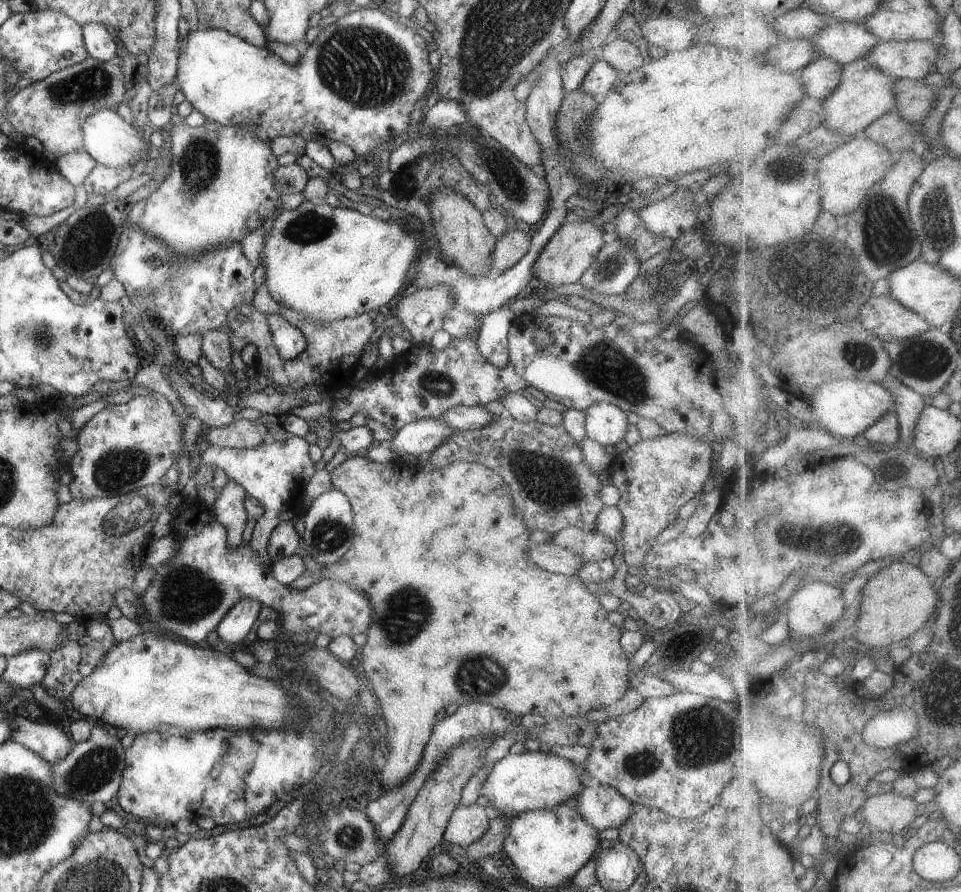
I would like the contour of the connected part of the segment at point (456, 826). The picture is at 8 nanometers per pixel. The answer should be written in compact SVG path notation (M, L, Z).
M458 803L448 821L444 840L467 847L475 843L488 829L492 819L491 812L482 803L469 807Z

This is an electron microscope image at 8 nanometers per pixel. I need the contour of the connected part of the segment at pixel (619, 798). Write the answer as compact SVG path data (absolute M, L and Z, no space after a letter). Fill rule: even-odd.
M589 783L576 797L577 809L597 831L621 827L633 809L633 804L615 788Z

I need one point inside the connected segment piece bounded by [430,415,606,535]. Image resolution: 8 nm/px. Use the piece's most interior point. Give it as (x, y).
(552, 485)

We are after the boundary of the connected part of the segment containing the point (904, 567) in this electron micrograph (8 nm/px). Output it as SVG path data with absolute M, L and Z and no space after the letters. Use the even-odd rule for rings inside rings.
M913 560L896 561L873 574L863 594L863 611L854 639L871 648L891 648L912 638L916 632L924 631L924 624L936 614L936 607L943 599L934 582L920 563Z

